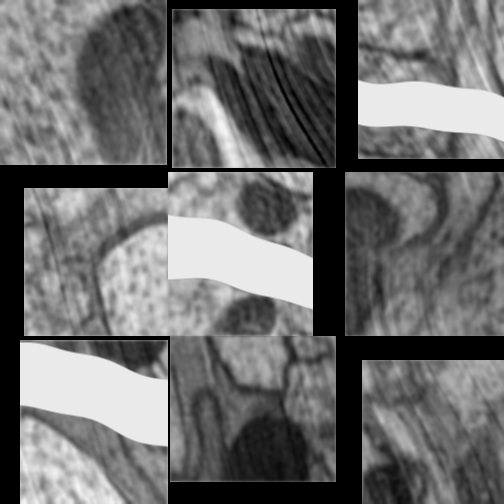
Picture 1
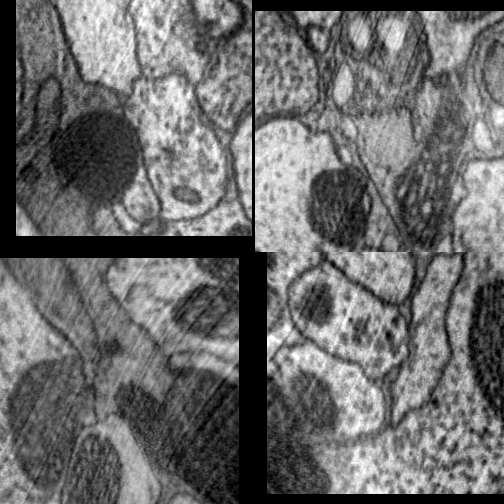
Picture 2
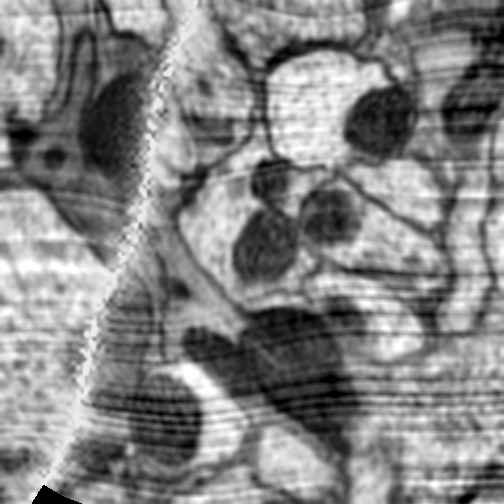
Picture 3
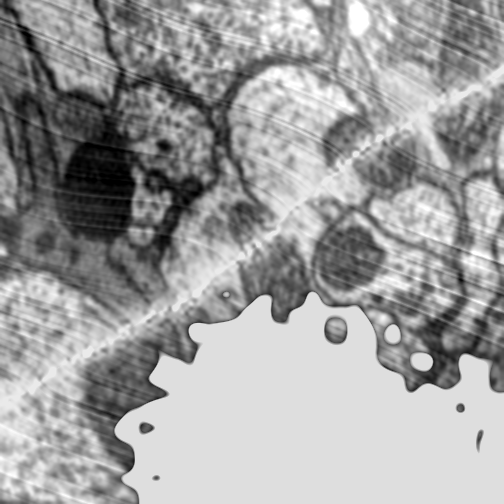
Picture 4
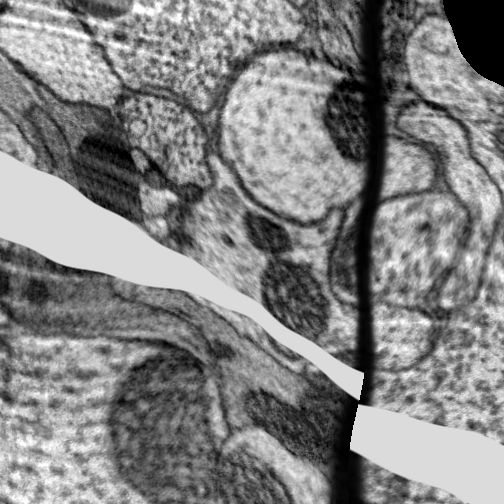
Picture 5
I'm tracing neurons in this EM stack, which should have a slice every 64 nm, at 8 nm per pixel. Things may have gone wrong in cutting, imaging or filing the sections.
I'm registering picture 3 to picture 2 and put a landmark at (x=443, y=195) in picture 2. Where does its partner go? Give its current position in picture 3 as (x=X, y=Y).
(x=489, y=107)

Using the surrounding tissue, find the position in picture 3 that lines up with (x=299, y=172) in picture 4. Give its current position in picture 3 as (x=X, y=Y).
(x=317, y=131)

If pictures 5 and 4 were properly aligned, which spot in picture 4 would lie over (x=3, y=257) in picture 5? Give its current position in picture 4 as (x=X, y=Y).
(x=20, y=209)

